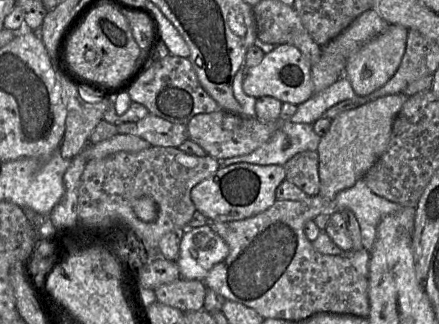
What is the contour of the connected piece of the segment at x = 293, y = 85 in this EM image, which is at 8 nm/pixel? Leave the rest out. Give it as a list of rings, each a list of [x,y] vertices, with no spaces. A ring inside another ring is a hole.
[[[277,45],[271,52],[264,55],[260,63],[250,68],[245,67],[242,88],[247,95],[255,98],[270,96],[282,103],[298,106],[314,94],[311,65],[295,46]]]

